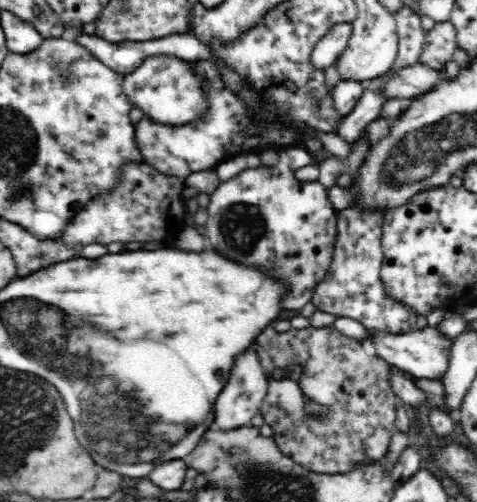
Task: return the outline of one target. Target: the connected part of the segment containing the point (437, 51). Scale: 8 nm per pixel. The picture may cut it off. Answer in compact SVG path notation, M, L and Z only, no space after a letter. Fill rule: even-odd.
M450 20L435 23L424 37L418 61L433 71L443 71L444 65L453 60L458 48L454 24Z

